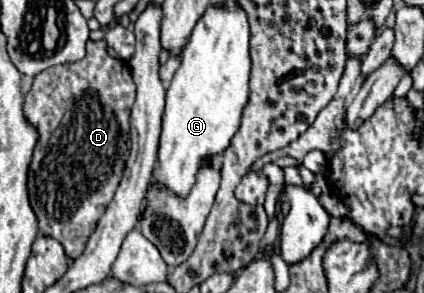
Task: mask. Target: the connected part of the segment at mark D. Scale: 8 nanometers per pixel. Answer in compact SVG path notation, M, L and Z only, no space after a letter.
M87 41L87 55L73 63L63 63L41 71L31 91L25 95L25 115L39 131L39 143L33 151L33 161L29 169L29 199L31 207L39 219L39 229L43 235L55 237L71 259L77 259L89 235L95 231L99 215L111 203L123 167L127 161L127 135L129 117L135 103L135 83L129 65L121 59L107 55L107 43Z

